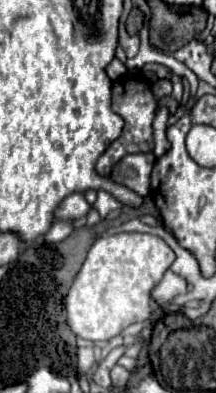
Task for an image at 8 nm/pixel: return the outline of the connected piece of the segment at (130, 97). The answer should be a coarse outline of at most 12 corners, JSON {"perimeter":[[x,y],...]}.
{"perimeter":[[143,79],[113,83],[113,107],[125,129],[97,161],[107,177],[127,153],[153,151],[159,107],[175,115],[171,95],[157,99]]}

